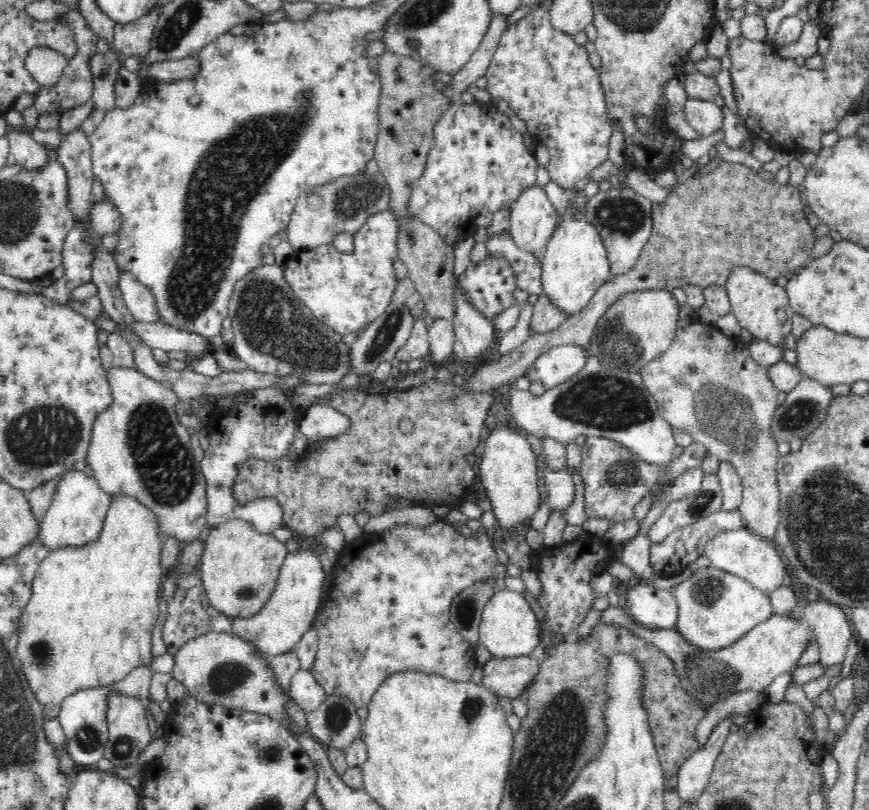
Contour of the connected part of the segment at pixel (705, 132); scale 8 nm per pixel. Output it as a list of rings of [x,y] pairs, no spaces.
[[[687,98],[685,107],[688,124],[700,133],[700,136],[708,136],[721,130],[724,114],[722,108],[714,102]]]

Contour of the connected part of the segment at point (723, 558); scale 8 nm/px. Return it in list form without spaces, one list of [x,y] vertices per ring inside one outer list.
[[[745,527],[718,533],[706,543],[703,555],[710,560],[712,567],[743,579],[766,595],[782,587],[782,578],[788,571],[785,561],[774,545],[764,542]]]

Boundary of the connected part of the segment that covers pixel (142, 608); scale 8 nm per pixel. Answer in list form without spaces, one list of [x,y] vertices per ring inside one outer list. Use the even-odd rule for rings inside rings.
[[[118,496],[112,499],[110,508],[104,519],[100,540],[96,540],[94,544],[88,544],[84,548],[58,548],[58,550],[49,552],[38,565],[34,578],[32,578],[32,586],[30,586],[30,596],[24,605],[18,619],[17,639],[17,657],[20,661],[21,671],[32,694],[42,707],[44,720],[56,719],[63,700],[70,696],[73,692],[86,687],[95,687],[96,685],[105,685],[115,683],[128,676],[131,672],[140,668],[148,668],[154,662],[154,654],[152,654],[151,631],[158,618],[160,618],[160,610],[158,604],[160,594],[160,584],[166,573],[160,564],[160,556],[162,552],[162,536],[157,531],[154,515],[144,508],[137,500],[128,498],[127,496]]]

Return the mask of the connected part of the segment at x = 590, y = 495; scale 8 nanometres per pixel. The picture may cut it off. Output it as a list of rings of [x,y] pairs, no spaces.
[[[600,437],[587,438],[581,458],[586,516],[612,520],[614,523],[632,516],[635,505],[655,483],[659,470],[659,466],[647,463],[622,444]]]

